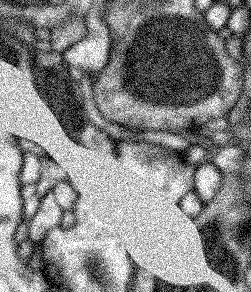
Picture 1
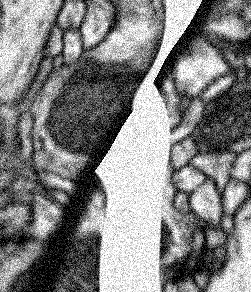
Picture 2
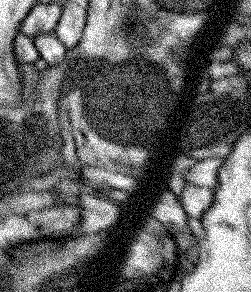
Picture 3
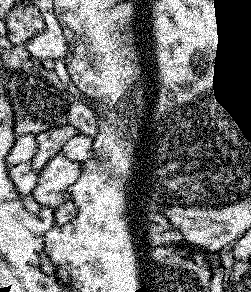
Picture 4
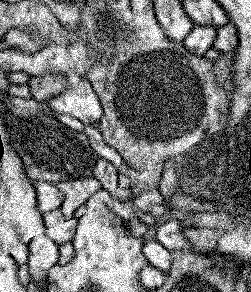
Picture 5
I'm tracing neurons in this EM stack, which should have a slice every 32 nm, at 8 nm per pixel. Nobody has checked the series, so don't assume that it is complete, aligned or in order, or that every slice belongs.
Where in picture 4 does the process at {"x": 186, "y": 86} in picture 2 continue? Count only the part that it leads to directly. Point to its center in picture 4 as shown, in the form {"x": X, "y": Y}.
{"x": 54, "y": 44}

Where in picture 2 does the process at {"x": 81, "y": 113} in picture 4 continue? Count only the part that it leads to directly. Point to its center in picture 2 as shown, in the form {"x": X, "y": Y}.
{"x": 183, "y": 152}

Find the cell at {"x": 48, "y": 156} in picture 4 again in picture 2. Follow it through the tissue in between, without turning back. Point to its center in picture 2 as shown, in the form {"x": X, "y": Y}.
{"x": 219, "y": 165}

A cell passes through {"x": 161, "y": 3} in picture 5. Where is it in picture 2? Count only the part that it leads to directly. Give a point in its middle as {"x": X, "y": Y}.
{"x": 93, "y": 29}

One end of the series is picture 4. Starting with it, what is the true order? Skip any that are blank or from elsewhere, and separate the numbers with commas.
4, 1, 5, 3, 2

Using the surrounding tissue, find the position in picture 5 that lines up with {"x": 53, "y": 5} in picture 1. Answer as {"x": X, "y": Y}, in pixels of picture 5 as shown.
{"x": 28, "y": 52}

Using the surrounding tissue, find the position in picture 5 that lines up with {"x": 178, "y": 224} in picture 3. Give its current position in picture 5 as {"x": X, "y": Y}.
{"x": 38, "y": 271}

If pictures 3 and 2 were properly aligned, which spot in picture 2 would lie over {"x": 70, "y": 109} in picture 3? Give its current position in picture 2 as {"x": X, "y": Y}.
{"x": 35, "y": 118}

